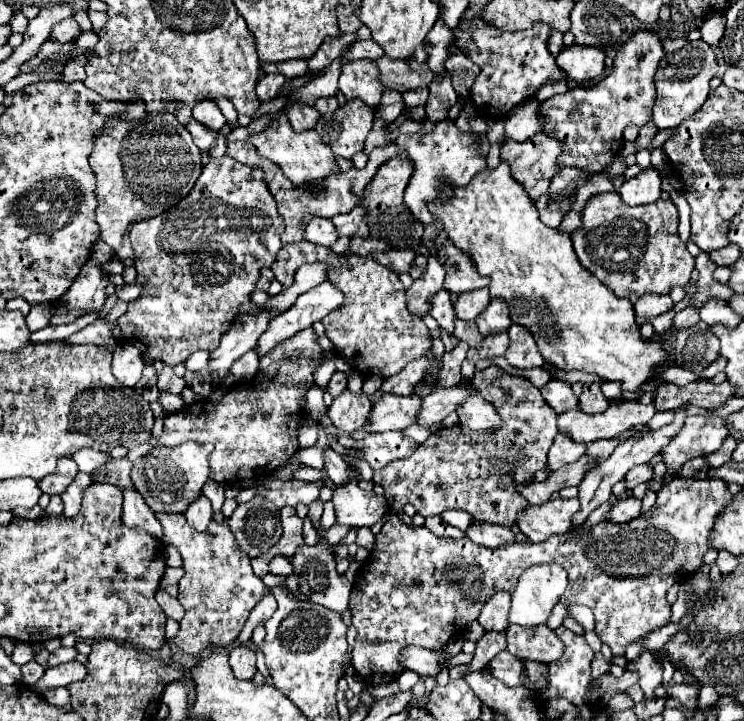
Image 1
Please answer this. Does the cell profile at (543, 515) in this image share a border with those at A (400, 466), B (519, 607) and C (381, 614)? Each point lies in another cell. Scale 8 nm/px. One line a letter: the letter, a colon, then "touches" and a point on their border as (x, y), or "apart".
A: touches (519, 513)
B: apart
C: touches (549, 537)

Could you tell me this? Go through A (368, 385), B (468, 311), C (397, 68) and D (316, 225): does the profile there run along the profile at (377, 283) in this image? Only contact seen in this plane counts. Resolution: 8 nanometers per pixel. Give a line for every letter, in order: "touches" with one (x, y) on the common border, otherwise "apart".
A: touches (375, 373)
B: apart
C: apart
D: touches (315, 243)

